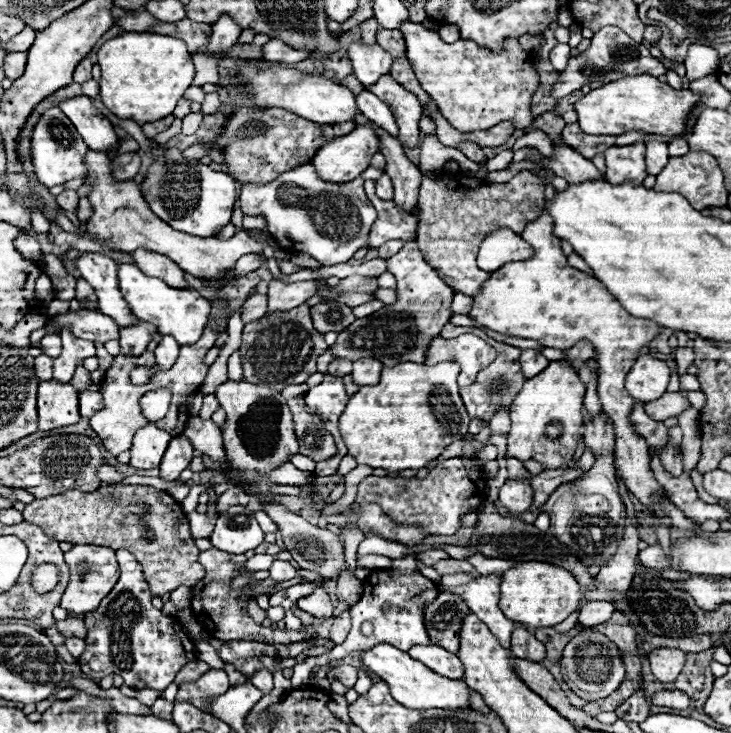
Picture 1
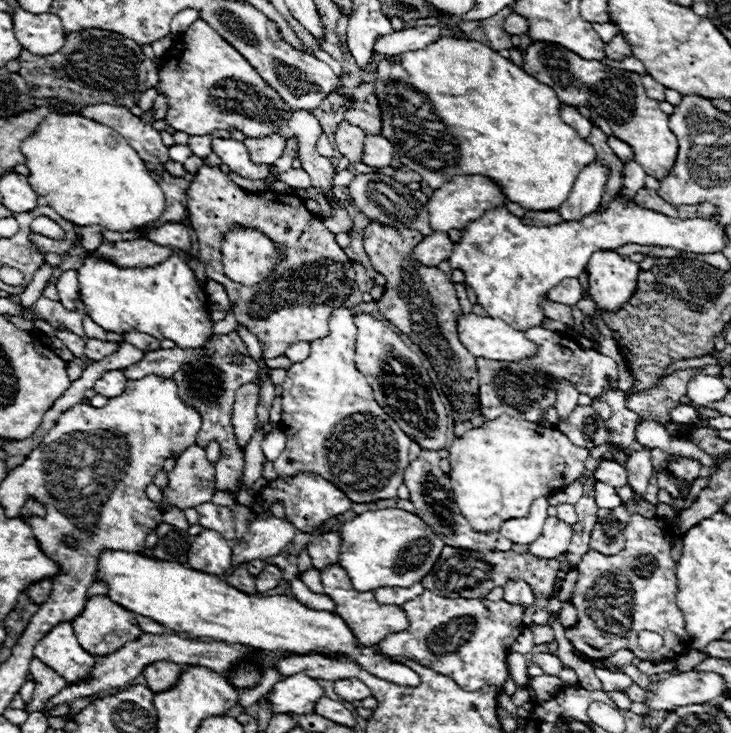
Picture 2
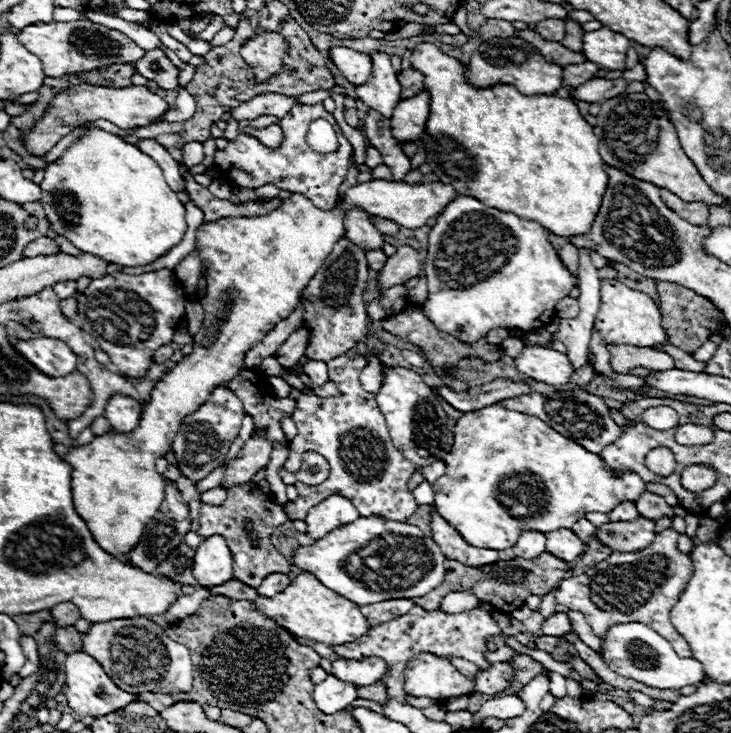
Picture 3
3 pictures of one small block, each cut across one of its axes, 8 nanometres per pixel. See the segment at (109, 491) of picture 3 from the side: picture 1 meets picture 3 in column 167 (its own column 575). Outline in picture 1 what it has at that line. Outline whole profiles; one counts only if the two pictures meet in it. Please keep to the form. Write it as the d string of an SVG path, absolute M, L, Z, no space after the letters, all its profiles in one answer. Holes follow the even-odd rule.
M550 362L538 376L528 378L510 404L512 428L508 432L506 458L516 458L520 462L536 460L544 464L546 470L568 468L566 464L572 460L578 446L576 436L584 424L582 400L584 384L572 366Z

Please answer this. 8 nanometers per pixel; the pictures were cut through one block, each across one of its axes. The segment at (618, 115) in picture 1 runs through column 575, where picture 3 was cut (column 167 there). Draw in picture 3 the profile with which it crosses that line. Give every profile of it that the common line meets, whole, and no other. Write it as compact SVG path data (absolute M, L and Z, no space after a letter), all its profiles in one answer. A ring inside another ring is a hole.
M76 84L66 90L62 90L54 100L50 102L50 108L44 112L42 120L38 120L28 134L22 136L26 152L32 156L44 156L54 144L58 144L72 128L76 128L80 122L94 122L94 120L108 120L116 124L122 130L134 128L134 126L148 126L154 124L154 120L168 110L168 104L150 92L144 86L126 86L126 88L104 88L104 86L90 86L90 84Z

